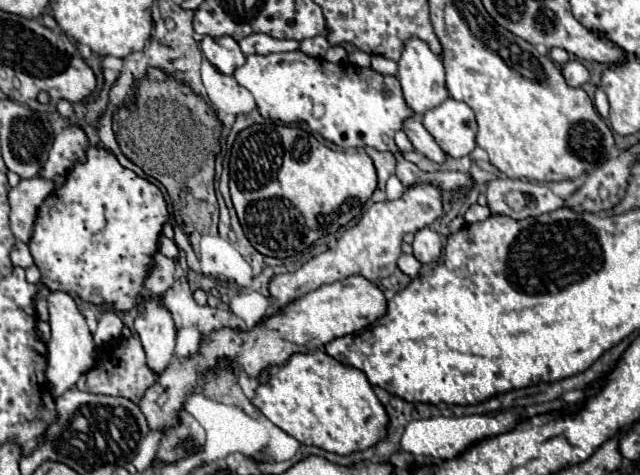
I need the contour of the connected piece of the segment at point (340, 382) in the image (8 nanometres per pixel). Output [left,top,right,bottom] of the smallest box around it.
[252,352,388,454]

